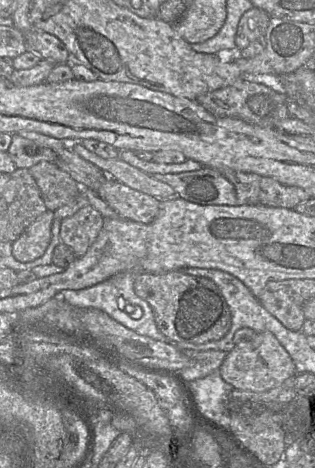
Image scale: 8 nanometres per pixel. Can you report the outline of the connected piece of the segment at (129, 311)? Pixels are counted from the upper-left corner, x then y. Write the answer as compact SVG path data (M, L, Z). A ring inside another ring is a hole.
M120 272L89 288L62 291L58 293L55 298L63 299L69 304L79 308L102 310L116 322L139 335L148 336L162 342L170 342L158 329L151 306L135 294L134 280L139 273L146 272Z

